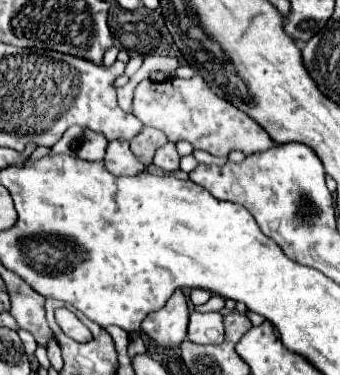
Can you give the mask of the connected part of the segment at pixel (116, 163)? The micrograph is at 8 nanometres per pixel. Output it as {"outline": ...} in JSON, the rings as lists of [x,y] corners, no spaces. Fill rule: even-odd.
{"outline":[[[112,140],[108,144],[108,150],[106,150],[106,168],[112,172],[112,174],[142,174],[146,172],[146,164],[142,164],[130,150],[128,142],[126,140]]]}

